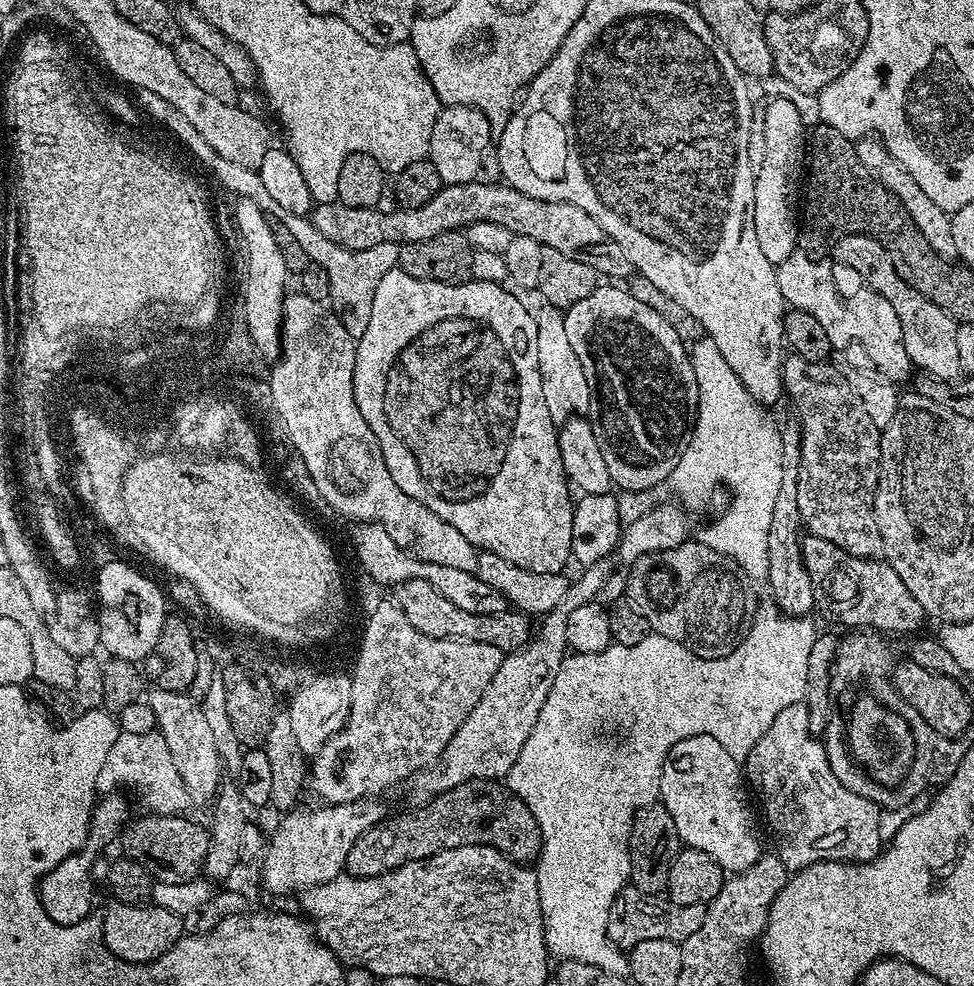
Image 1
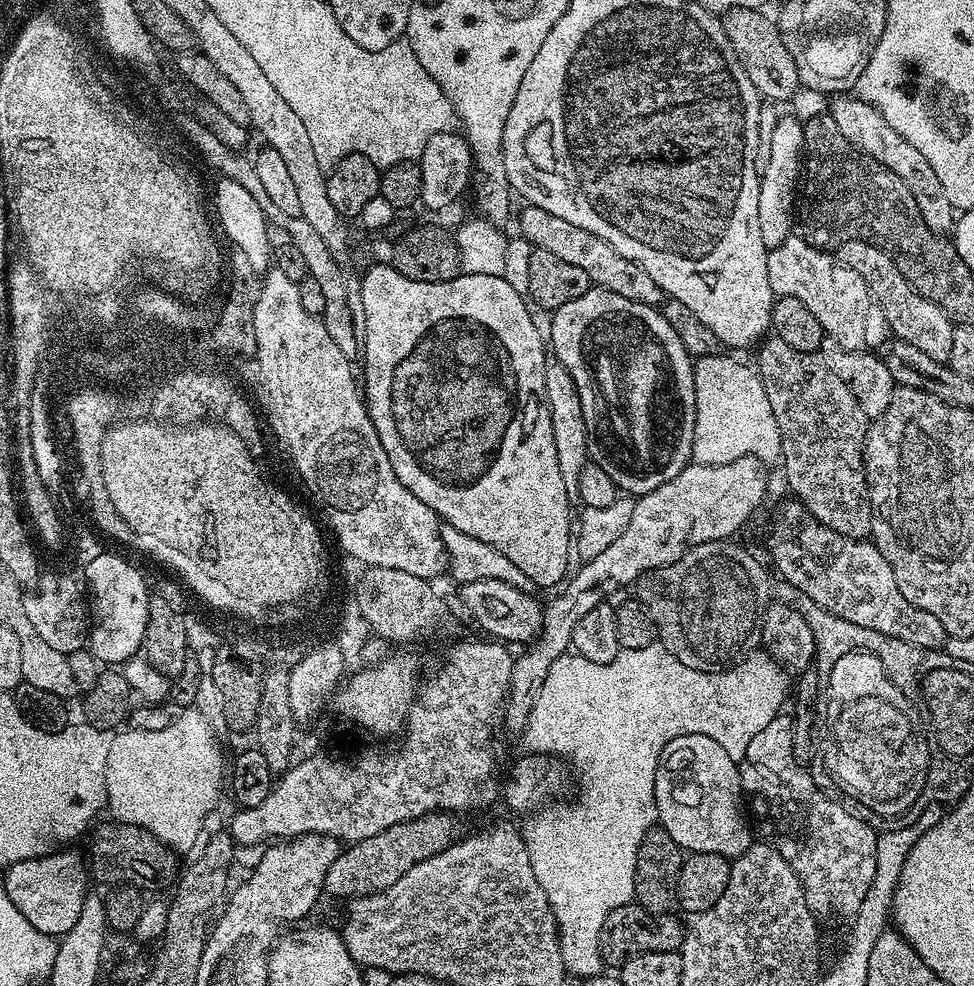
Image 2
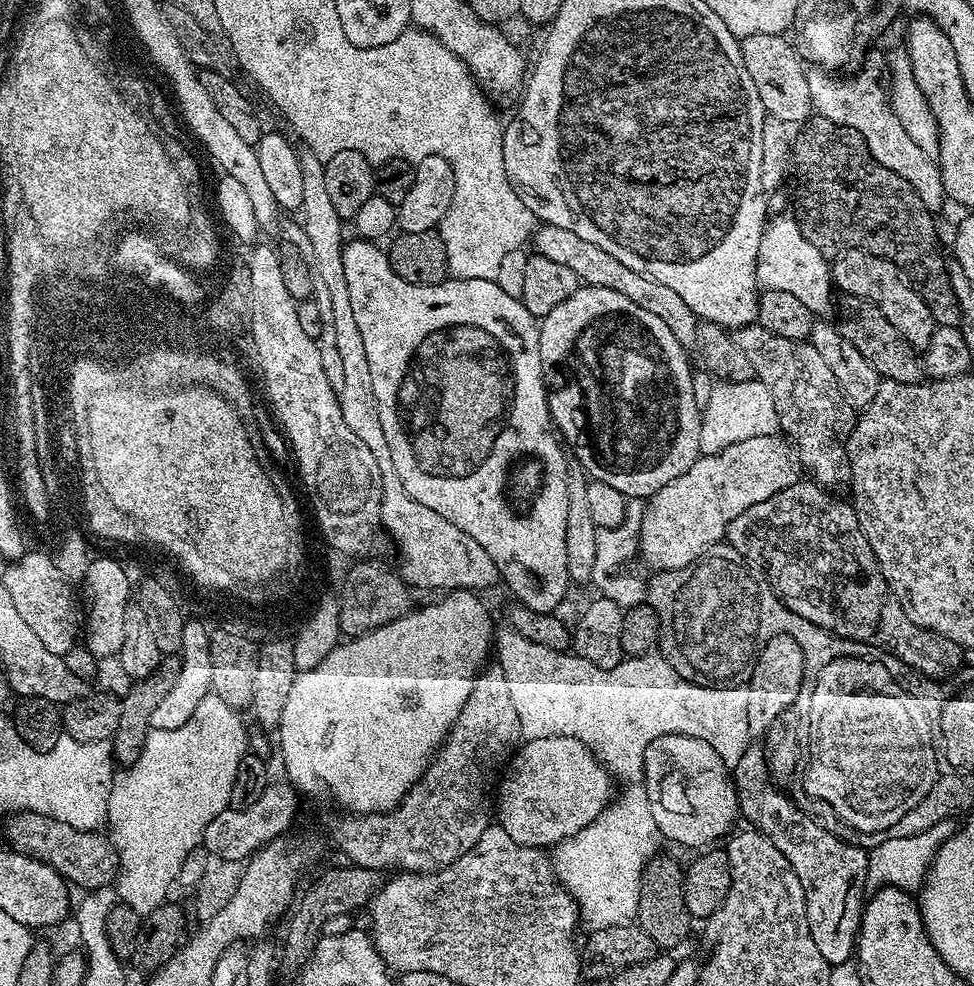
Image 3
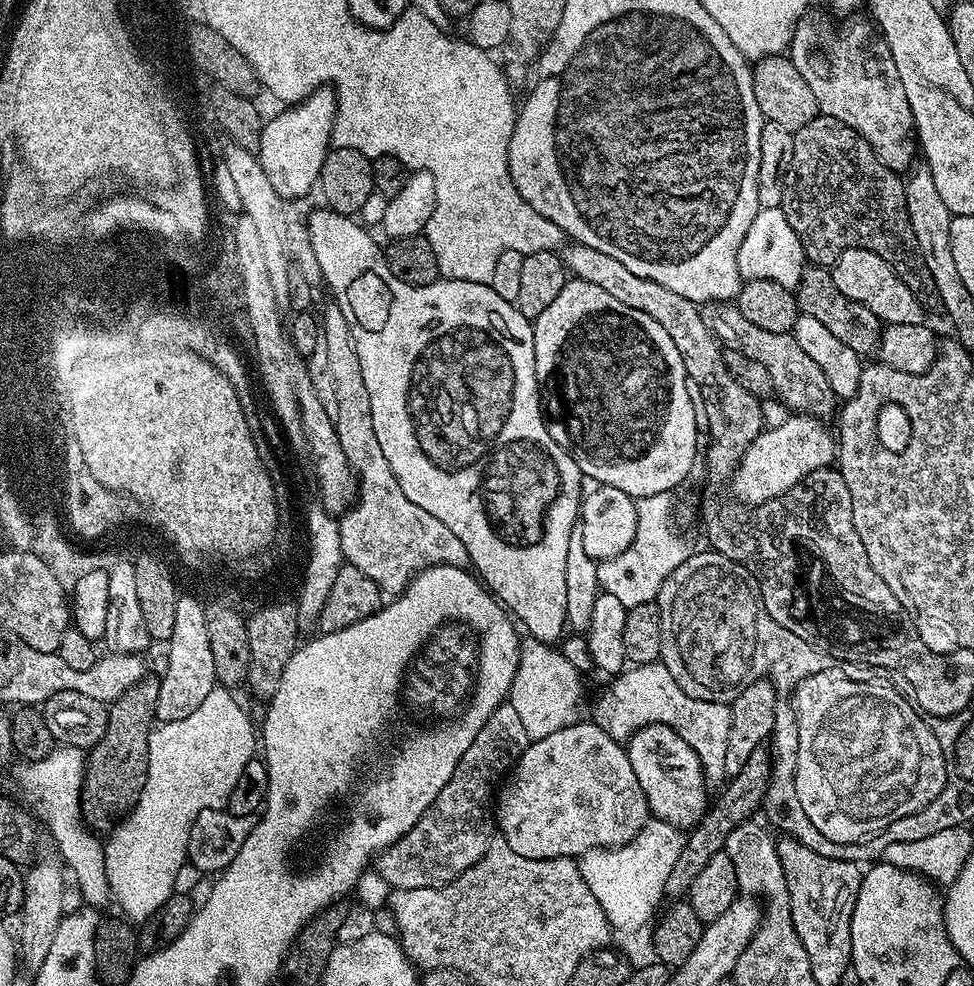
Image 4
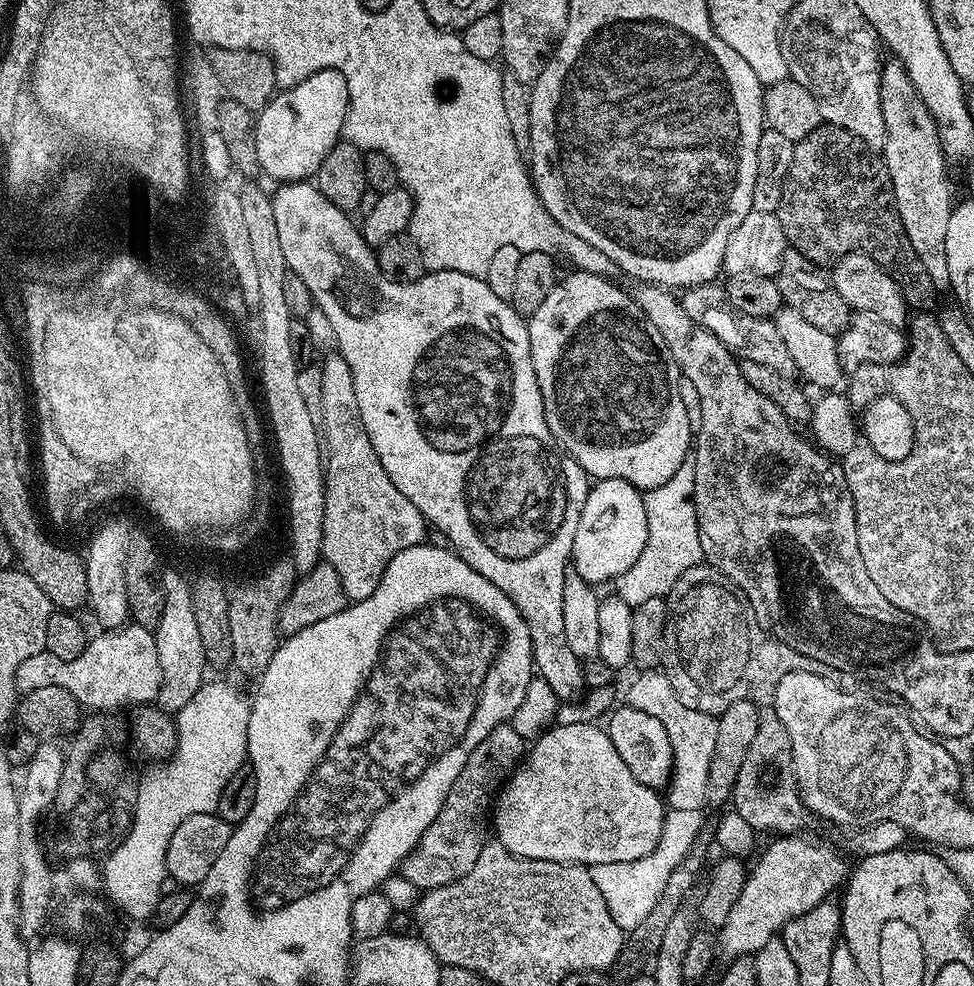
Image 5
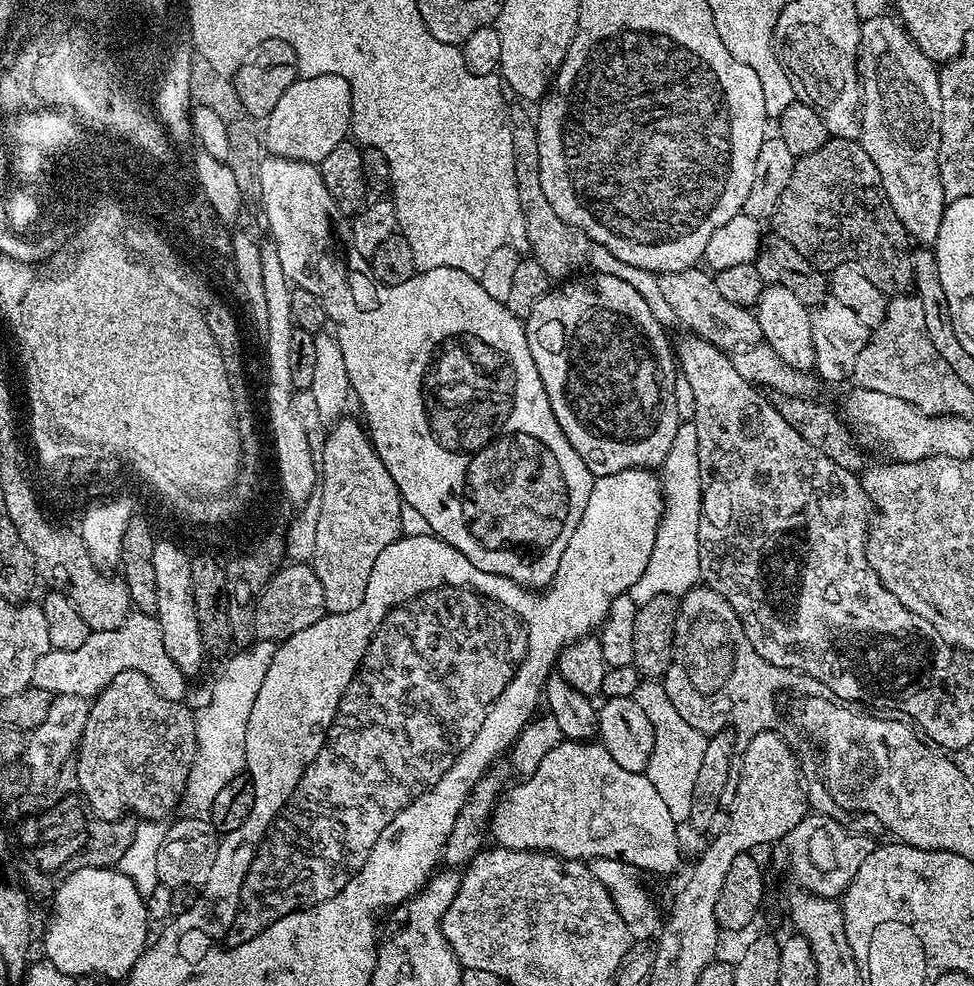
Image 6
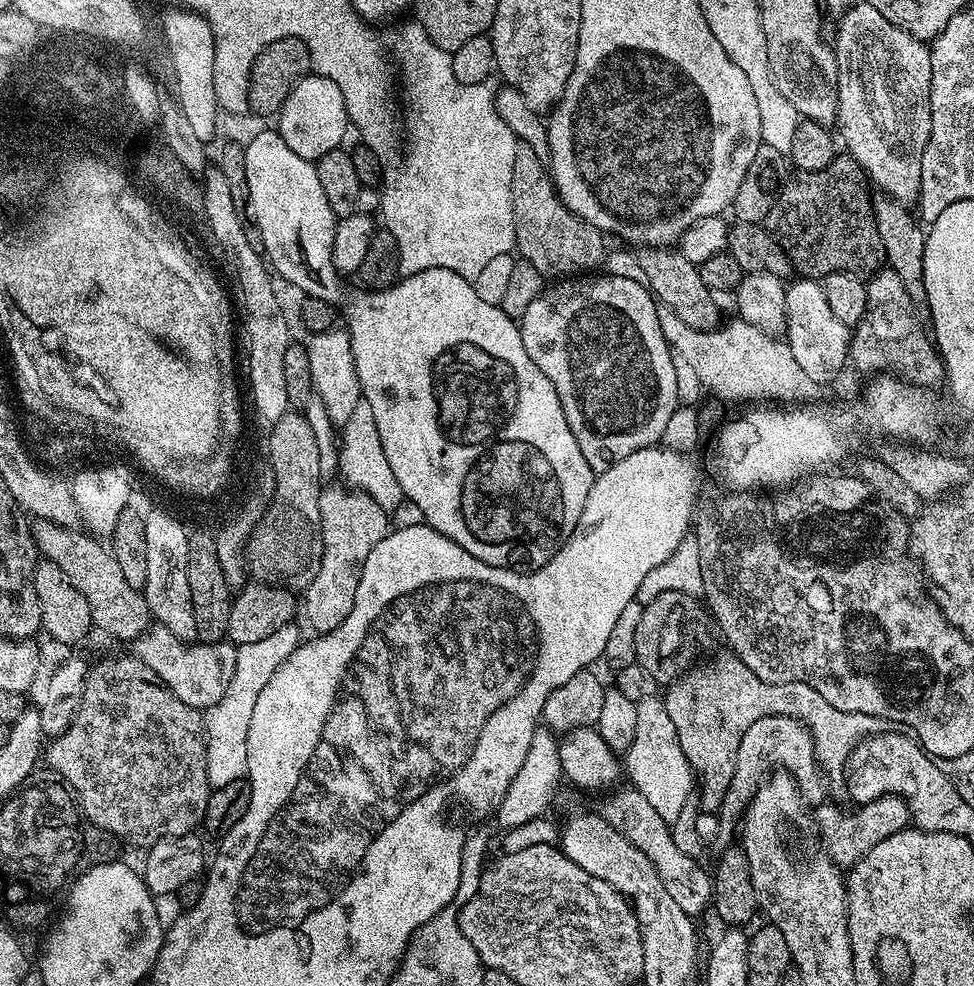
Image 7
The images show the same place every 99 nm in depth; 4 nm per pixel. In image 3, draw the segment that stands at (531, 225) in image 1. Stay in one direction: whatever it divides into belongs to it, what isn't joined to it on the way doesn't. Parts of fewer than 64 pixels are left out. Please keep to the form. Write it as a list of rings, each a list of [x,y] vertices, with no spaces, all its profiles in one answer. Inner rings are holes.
[[[541,223],[536,230],[535,244],[535,255],[550,258],[561,266],[570,266],[570,270],[574,270],[576,277],[585,285],[618,290],[618,294],[630,298],[634,306],[642,306],[642,310],[654,314],[654,318],[662,318],[662,322],[670,326],[670,334],[674,334],[674,338],[678,338],[678,342],[686,350],[696,344],[698,317],[690,310],[690,306],[686,306],[686,302],[682,302],[681,296],[675,290],[670,290],[670,286],[662,286],[650,277],[638,274],[638,270],[630,270],[630,266],[618,262],[614,254],[606,254],[602,246],[586,242],[586,238],[578,238],[578,234],[572,233],[571,230],[562,230],[562,226]]]

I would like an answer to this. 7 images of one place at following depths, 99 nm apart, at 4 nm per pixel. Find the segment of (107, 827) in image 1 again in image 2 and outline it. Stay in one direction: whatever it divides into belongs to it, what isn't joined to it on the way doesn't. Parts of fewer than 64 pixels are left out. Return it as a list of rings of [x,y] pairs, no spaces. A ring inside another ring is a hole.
[[[53,850],[46,856],[35,856],[29,860],[20,860],[12,864],[3,873],[2,886],[18,906],[22,918],[41,932],[53,938],[61,938],[73,929],[82,911],[83,900],[88,895],[89,885],[80,884],[80,875],[86,872],[86,860],[83,855],[68,850]]]

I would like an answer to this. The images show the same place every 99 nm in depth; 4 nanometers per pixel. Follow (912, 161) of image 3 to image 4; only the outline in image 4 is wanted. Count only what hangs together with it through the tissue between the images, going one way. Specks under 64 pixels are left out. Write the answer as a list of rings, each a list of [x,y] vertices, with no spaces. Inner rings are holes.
[[[823,11],[806,13],[796,29],[793,32],[791,29],[790,59],[798,66],[798,74],[806,78],[806,86],[810,86],[816,107],[823,115],[838,118],[838,122],[846,122],[846,126],[858,130],[891,172],[907,173],[913,167],[912,155],[917,155],[918,148],[914,143],[910,102],[906,102],[906,90],[902,90],[902,78],[898,78],[898,66],[894,66],[890,46],[867,19],[834,18],[831,11]]]

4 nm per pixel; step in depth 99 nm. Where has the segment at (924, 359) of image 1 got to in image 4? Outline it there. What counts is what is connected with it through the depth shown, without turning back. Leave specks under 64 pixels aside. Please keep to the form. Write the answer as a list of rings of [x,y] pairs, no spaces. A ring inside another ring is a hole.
[[[843,248],[838,258],[830,266],[834,286],[846,298],[854,298],[854,302],[862,302],[866,310],[874,310],[874,314],[885,325],[889,324],[923,324],[926,320],[926,309],[910,294],[910,286],[898,278],[898,274],[886,262],[886,258],[878,258],[874,250],[861,248]]]

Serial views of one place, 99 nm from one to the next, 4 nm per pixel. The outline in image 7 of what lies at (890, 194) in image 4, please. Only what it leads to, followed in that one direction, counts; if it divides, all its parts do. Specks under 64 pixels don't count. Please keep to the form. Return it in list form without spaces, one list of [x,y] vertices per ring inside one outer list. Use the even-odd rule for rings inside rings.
[[[838,154],[822,170],[800,172],[785,184],[774,210],[770,210],[766,227],[773,238],[782,246],[793,269],[804,278],[823,278],[831,272],[854,272],[875,274],[885,263],[884,246],[876,229],[876,215],[873,212],[874,196],[868,193],[870,181],[859,162],[853,156]]]

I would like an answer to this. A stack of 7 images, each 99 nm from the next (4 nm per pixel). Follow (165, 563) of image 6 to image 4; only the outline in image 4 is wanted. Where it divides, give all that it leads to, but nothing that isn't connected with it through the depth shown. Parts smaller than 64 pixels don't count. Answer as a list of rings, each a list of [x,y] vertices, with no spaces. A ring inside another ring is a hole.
[[[195,595],[180,596],[178,606],[174,606],[174,634],[166,642],[168,665],[160,676],[160,689],[156,703],[156,720],[174,722],[194,714],[202,706],[205,693],[212,683],[212,655],[208,650],[210,636],[206,634],[206,614],[203,603]]]

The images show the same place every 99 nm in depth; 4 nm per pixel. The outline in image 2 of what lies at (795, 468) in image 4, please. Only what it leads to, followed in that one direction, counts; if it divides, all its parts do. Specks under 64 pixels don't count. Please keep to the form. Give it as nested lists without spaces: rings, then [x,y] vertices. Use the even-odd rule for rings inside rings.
[[[743,456],[734,462],[726,462],[725,464],[689,462],[677,476],[670,478],[670,482],[662,482],[662,486],[658,486],[646,493],[645,496],[639,497],[630,514],[630,522],[626,522],[626,530],[622,530],[622,534],[618,538],[614,538],[614,542],[610,542],[610,546],[606,546],[606,550],[602,550],[602,554],[598,554],[598,558],[583,561],[579,565],[581,568],[577,572],[575,569],[567,577],[563,587],[555,593],[557,596],[549,604],[547,602],[543,605],[540,632],[521,651],[525,652],[521,656],[515,657],[512,666],[512,681],[508,687],[506,701],[506,724],[516,730],[523,729],[538,696],[538,690],[542,688],[542,682],[546,680],[546,674],[550,672],[550,666],[572,647],[574,626],[578,626],[578,621],[587,612],[594,610],[594,606],[605,603],[611,592],[616,592],[619,588],[626,587],[627,584],[628,587],[635,585],[644,572],[661,568],[670,562],[678,562],[678,558],[682,558],[684,552],[702,542],[735,537],[735,532],[751,518],[752,511],[764,500],[764,468],[765,465],[754,456]]]

